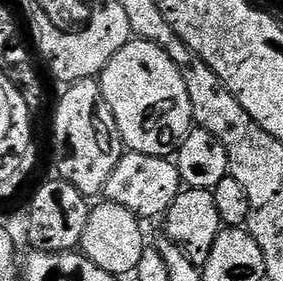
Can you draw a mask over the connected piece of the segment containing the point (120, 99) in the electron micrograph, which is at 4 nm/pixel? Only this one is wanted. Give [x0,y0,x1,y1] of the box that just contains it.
[99,39,195,157]

